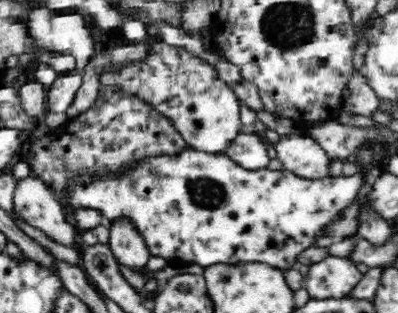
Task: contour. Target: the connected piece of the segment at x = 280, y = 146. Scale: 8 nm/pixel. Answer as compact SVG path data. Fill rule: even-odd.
M281 134L273 145L282 164L281 171L291 171L306 179L328 176L327 167L331 158L315 139L302 134Z

